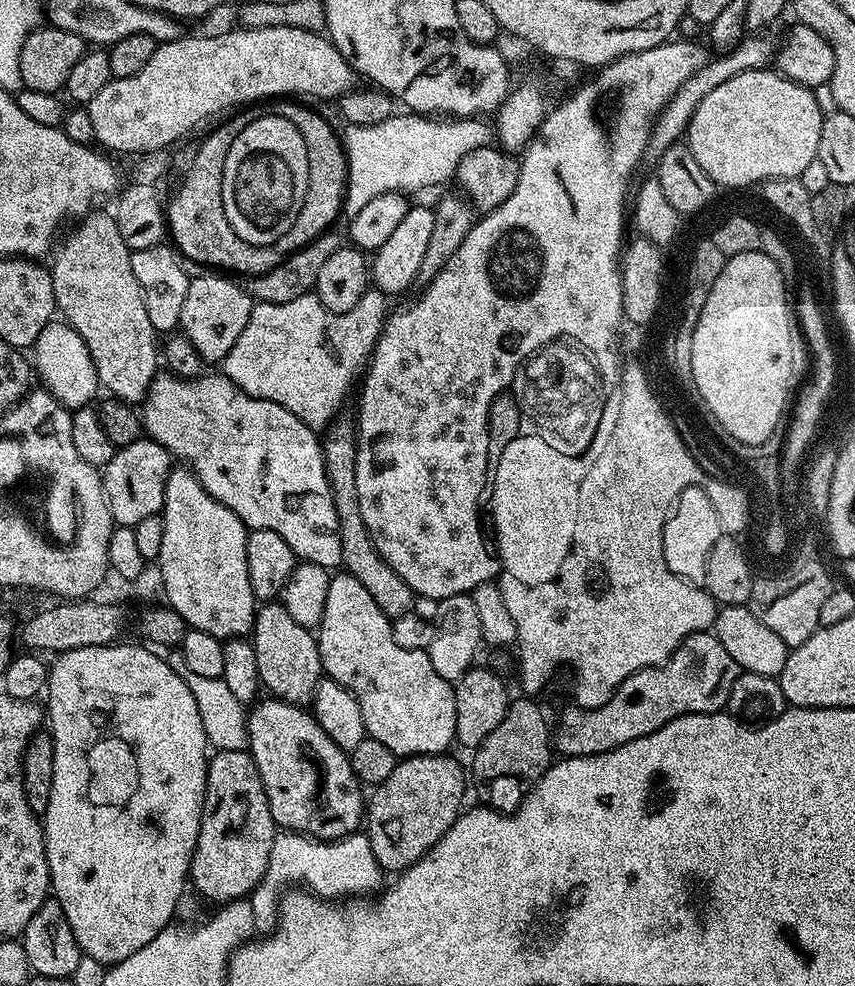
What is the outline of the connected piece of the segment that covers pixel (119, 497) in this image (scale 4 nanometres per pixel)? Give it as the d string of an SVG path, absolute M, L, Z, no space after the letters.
M141 438L124 447L117 447L114 458L104 465L104 496L113 521L120 526L134 526L142 518L158 516L164 510L164 495L174 458L157 440Z

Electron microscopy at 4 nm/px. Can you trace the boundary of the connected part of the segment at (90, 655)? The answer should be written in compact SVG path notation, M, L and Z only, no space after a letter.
M119 643L82 646L59 653L53 659L56 661L51 661L46 689L46 724L54 742L54 782L50 786L50 806L46 806L42 813L50 892L62 910L66 910L66 922L70 922L70 930L74 930L74 938L81 953L103 966L111 966L130 958L134 950L142 950L142 946L149 944L163 928L173 923L176 903L184 892L184 884L186 888L190 880L210 759L209 753L204 753L209 743L202 730L202 714L198 714L198 702L194 702L194 694L190 694L188 683L172 669L167 659L163 660L159 656L159 651L148 646L139 648L136 644Z

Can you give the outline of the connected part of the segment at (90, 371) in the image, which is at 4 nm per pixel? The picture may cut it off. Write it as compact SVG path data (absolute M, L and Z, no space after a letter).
M53 322L38 334L34 345L34 372L44 379L43 387L65 408L75 410L91 405L98 393L98 381L94 362L90 358L90 350L86 350L86 342L66 322Z

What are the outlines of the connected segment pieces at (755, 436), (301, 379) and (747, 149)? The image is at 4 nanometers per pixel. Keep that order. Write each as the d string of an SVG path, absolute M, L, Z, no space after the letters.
M766 254L729 256L691 329L692 376L698 392L723 429L742 443L760 444L770 438L774 428L785 419L784 407L792 387L801 383L800 375L806 372L806 352L796 348L798 328L784 286L786 279L780 273L780 265Z
M307 294L302 297L291 299L290 302L281 302L277 305L272 302L253 303L250 310L250 318L246 322L246 326L242 330L238 342L234 342L234 346L230 346L230 354L226 354L226 358L222 362L222 372L230 378L230 382L234 382L246 394L250 394L259 400L266 402L278 402L278 406L282 406L286 410L290 410L290 414L294 414L294 418L298 418L302 422L306 422L306 426L317 430L327 429L333 420L341 415L340 407L344 404L344 395L348 392L348 387L352 384L352 379L361 375L362 369L367 365L373 348L376 346L376 340L380 336L381 330L384 329L384 321L386 319L386 311L380 304L368 304L362 302L358 306L354 306L354 310L350 310L346 314L334 314L330 310L326 310L326 306L322 306L322 302L315 294Z
M759 68L738 74L730 78L730 82L722 82L722 86L714 86L714 90L702 98L698 110L694 110L694 118L688 123L686 143L695 160L700 160L717 180L729 184L741 184L775 172L798 178L809 162L816 159L824 118L813 89L803 88L775 70Z

